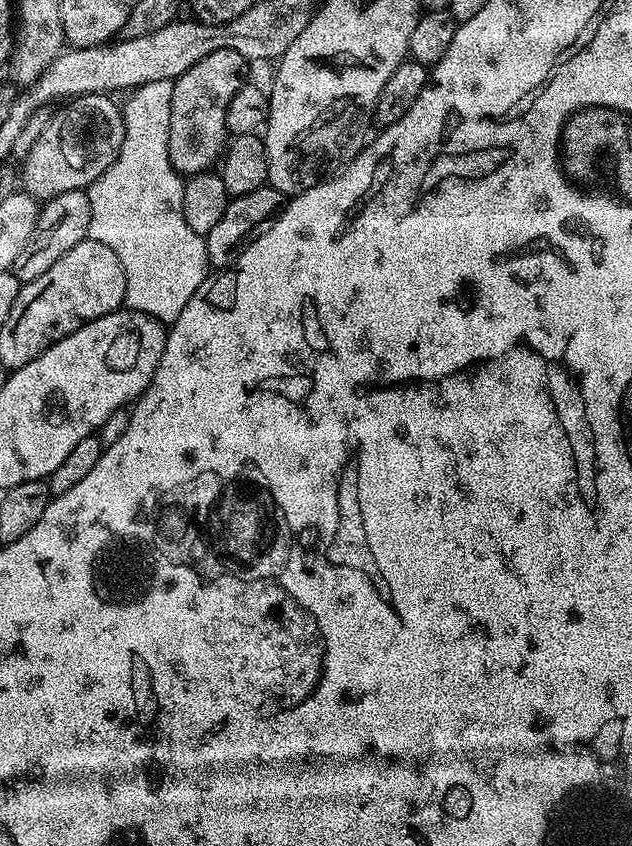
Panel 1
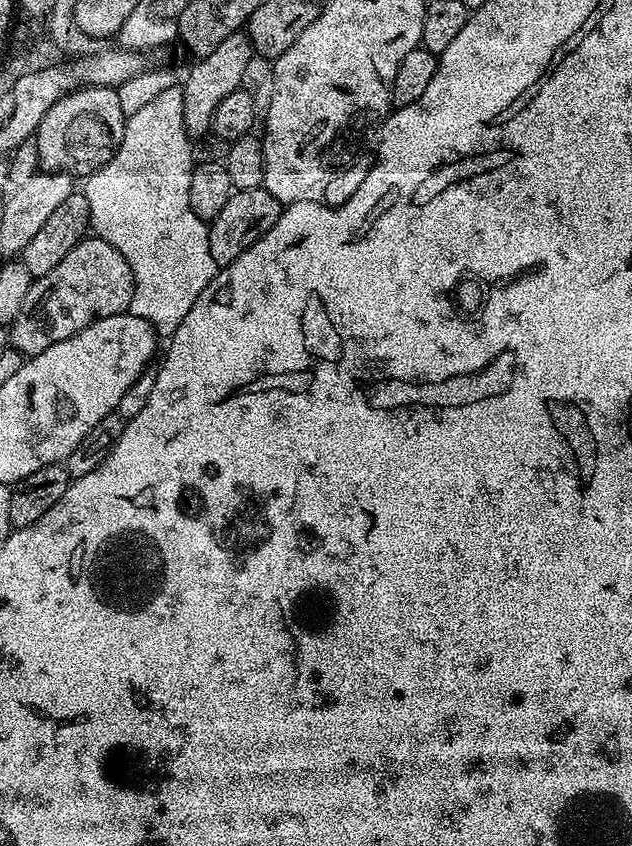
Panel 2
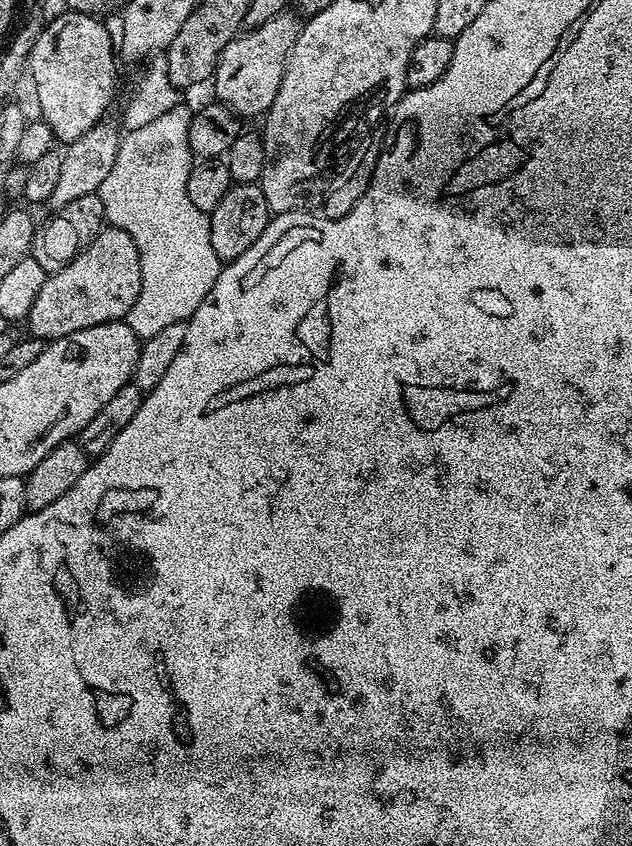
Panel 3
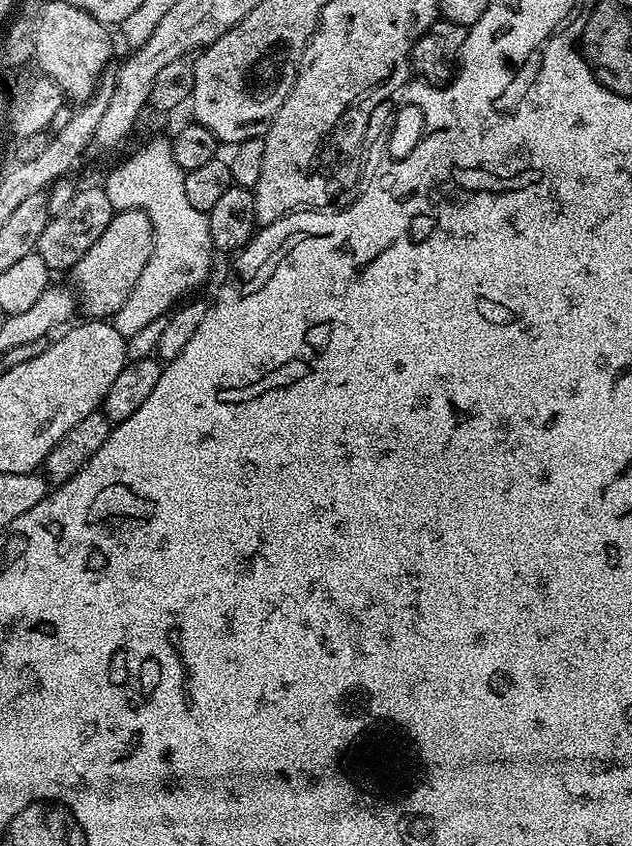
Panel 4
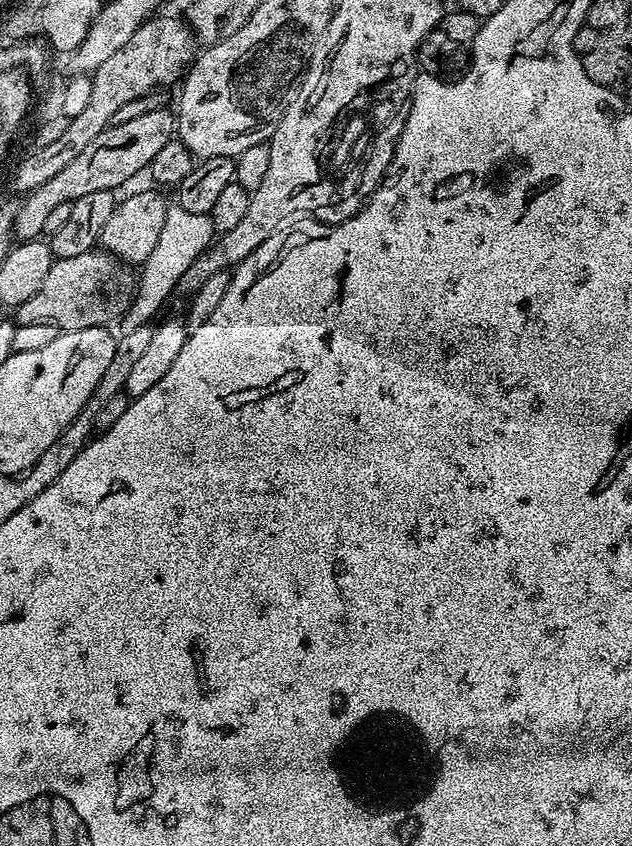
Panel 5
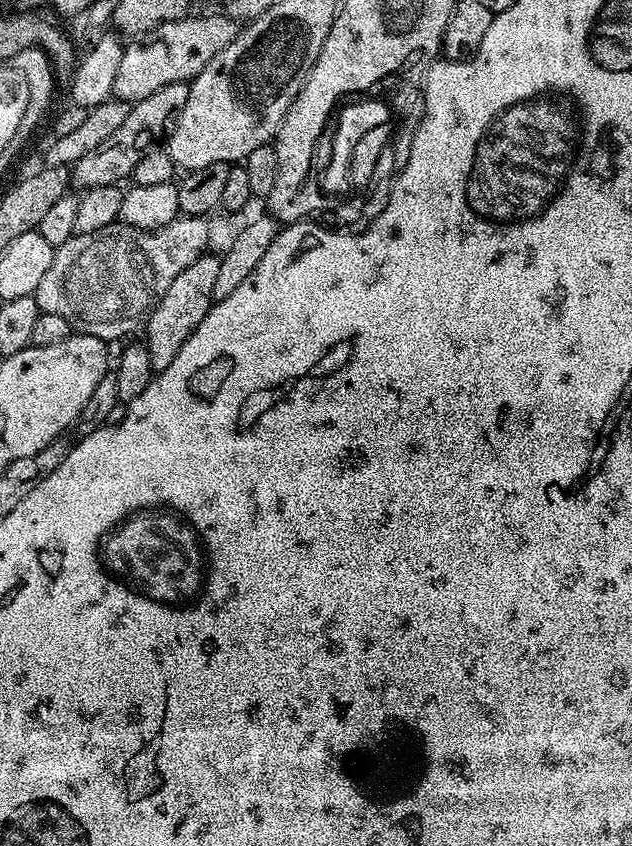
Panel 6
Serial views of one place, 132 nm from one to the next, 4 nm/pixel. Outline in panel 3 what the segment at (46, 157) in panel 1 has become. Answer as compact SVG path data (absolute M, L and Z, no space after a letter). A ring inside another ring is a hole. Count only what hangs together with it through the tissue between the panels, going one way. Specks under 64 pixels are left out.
M87 12L52 24L41 36L32 59L36 80L31 87L40 103L39 115L50 126L57 141L72 144L86 134L98 121L109 115L108 107L116 96L116 60L114 36L108 33L103 19Z

